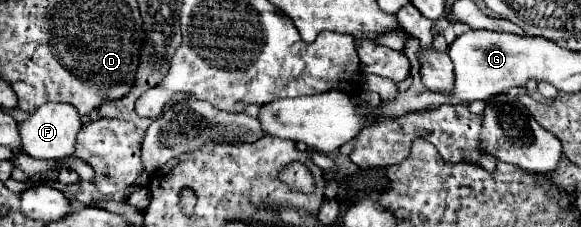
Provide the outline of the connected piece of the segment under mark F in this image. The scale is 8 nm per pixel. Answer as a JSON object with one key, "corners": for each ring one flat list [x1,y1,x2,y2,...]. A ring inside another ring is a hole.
{"corners":[[50,102,40,106,28,120,20,122,18,126,22,134,22,152,30,154,32,158,60,160,76,152,76,134,82,130,82,116,72,104]]}

